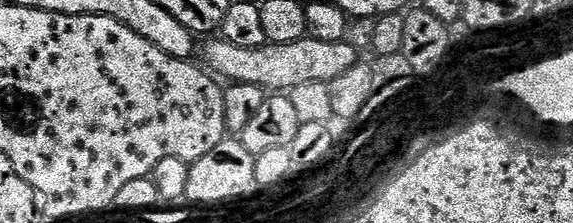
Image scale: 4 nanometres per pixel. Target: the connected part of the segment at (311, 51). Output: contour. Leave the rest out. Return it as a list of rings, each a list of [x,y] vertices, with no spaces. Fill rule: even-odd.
[[[219,36],[209,37],[205,42],[208,43],[204,46],[205,63],[203,62],[203,65],[217,79],[223,80],[228,84],[233,82],[238,84],[254,84],[258,88],[265,90],[265,92],[287,92],[294,88],[299,88],[302,84],[333,82],[338,80],[338,76],[342,76],[342,72],[350,72],[350,68],[354,68],[358,64],[358,51],[346,40],[342,42],[314,40],[306,36],[302,40],[294,40],[294,44],[274,44],[269,42],[268,45],[262,48],[238,48],[236,45],[230,44],[225,38]]]

